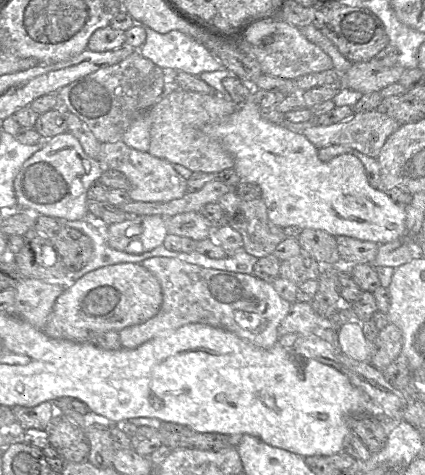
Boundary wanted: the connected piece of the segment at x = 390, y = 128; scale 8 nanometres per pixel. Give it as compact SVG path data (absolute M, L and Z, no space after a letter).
M377 110L358 112L345 121L331 125L314 124L302 131L317 148L344 145L377 159L387 138L400 124Z

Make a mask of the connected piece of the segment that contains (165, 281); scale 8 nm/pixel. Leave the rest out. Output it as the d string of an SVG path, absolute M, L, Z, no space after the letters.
M153 257L141 265L159 281L163 302L159 312L148 321L118 332L122 348L135 349L153 338L196 323L227 330L263 349L278 343L278 328L292 304L281 298L272 284L253 274L203 268L177 258Z

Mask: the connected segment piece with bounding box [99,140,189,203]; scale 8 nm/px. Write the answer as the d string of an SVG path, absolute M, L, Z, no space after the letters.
M122 140L102 143L99 162L105 169L123 173L130 182L128 191L132 202L166 203L182 198L188 191L187 180L183 178L166 160L148 152L141 152L126 145Z

